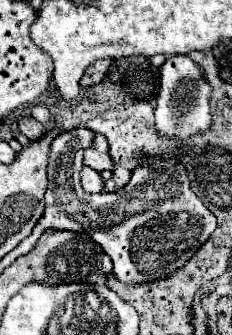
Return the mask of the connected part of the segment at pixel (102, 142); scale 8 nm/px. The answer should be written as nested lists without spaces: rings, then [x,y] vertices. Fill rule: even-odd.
[[[96,134],[92,140],[92,146],[84,152],[84,166],[90,166],[98,172],[114,168],[114,162],[108,154],[108,142],[102,134]]]

